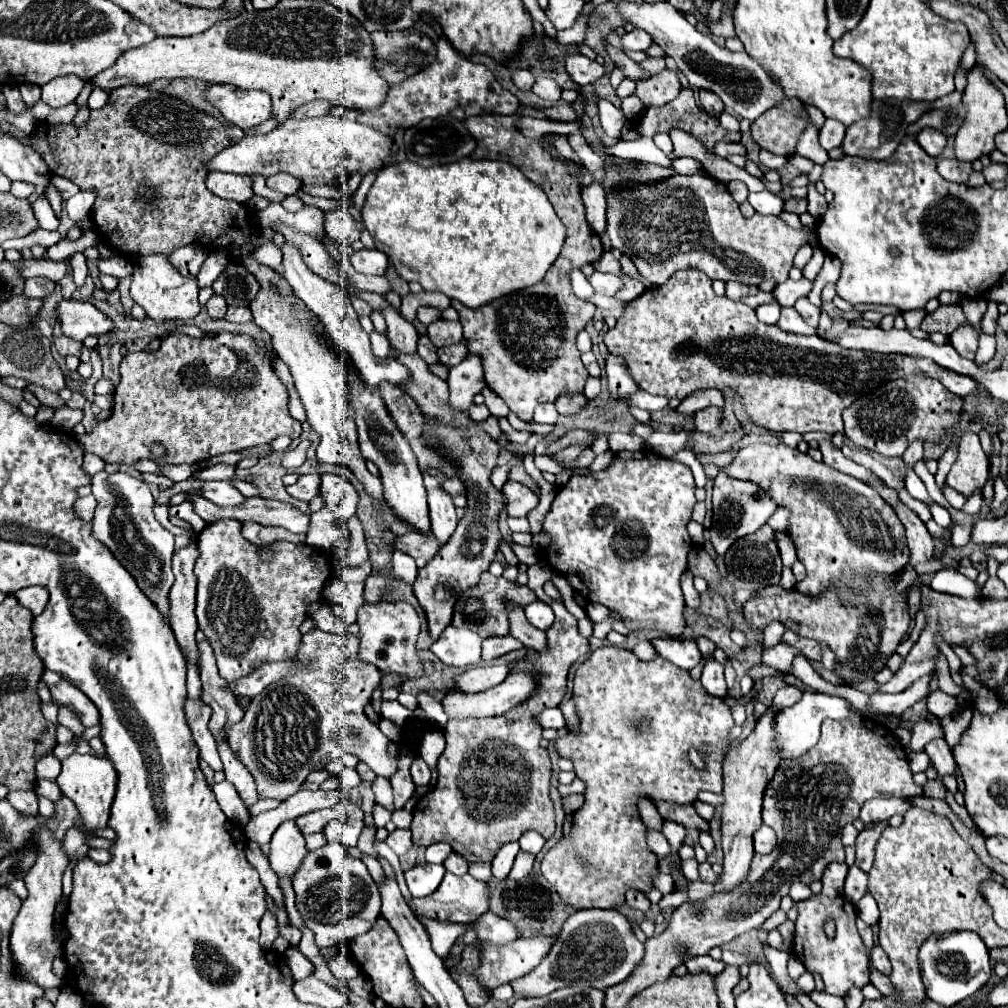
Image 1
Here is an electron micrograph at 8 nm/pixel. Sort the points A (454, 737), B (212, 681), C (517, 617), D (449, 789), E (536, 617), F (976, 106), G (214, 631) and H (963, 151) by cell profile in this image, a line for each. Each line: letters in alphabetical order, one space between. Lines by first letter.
A D
B
C
E
F H
G

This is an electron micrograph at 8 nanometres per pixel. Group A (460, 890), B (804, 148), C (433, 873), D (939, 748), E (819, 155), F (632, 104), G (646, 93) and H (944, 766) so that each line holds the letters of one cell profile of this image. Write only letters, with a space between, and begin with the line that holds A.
A
B E
C
D H
F
G

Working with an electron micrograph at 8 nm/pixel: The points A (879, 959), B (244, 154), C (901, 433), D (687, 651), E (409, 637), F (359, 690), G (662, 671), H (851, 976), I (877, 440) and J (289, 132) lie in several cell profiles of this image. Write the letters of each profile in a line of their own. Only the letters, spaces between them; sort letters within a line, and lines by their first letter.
A
B J
C I
D
E
F
G
H

